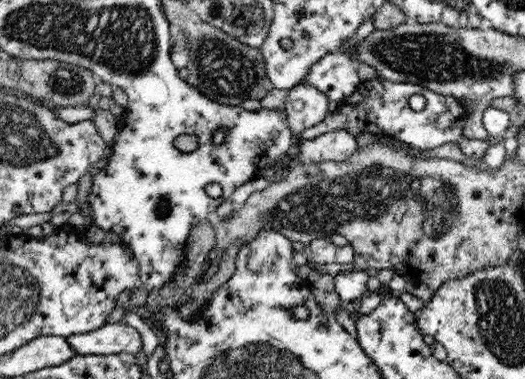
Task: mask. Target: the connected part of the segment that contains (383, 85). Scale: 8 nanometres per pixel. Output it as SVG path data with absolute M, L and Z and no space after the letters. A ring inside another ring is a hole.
M378 76L362 81L349 97L339 102L335 111L330 111L327 117L317 125L301 131L296 141L311 140L329 131L344 129L355 138L359 135L359 131L372 133L382 139L390 135L393 139L398 139L416 149L430 150L441 147L444 143L456 142L467 157L480 160L485 155L489 144L483 140L465 138L461 134L467 116L468 114L461 107L460 99L452 95L441 95L422 85L411 82L395 83ZM411 95L423 95L426 106L420 111L413 110L408 104Z

